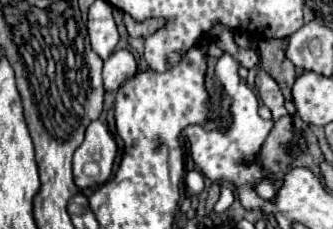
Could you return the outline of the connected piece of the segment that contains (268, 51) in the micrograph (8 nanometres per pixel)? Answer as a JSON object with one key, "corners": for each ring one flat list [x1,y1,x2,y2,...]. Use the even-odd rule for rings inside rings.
{"corners":[[261,40,259,42,259,54,261,54,261,66,267,74,271,74,277,84,281,86,287,100,291,100,291,86,297,78,295,66,283,58,283,50,287,48,287,40]]}

